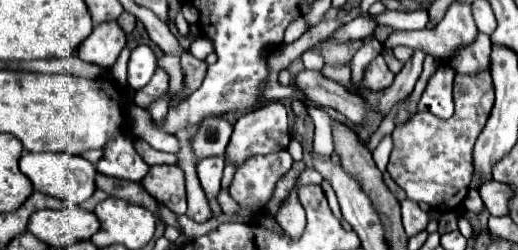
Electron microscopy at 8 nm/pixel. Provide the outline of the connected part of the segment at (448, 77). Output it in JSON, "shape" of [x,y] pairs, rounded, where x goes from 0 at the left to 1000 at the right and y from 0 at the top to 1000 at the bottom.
{"shape":[[[851,256],[844,288],[828,312],[813,408],[809,408],[809,448],[832,448],[847,472],[871,472],[875,464],[875,392],[871,392],[871,352],[875,352],[875,272]]]}

